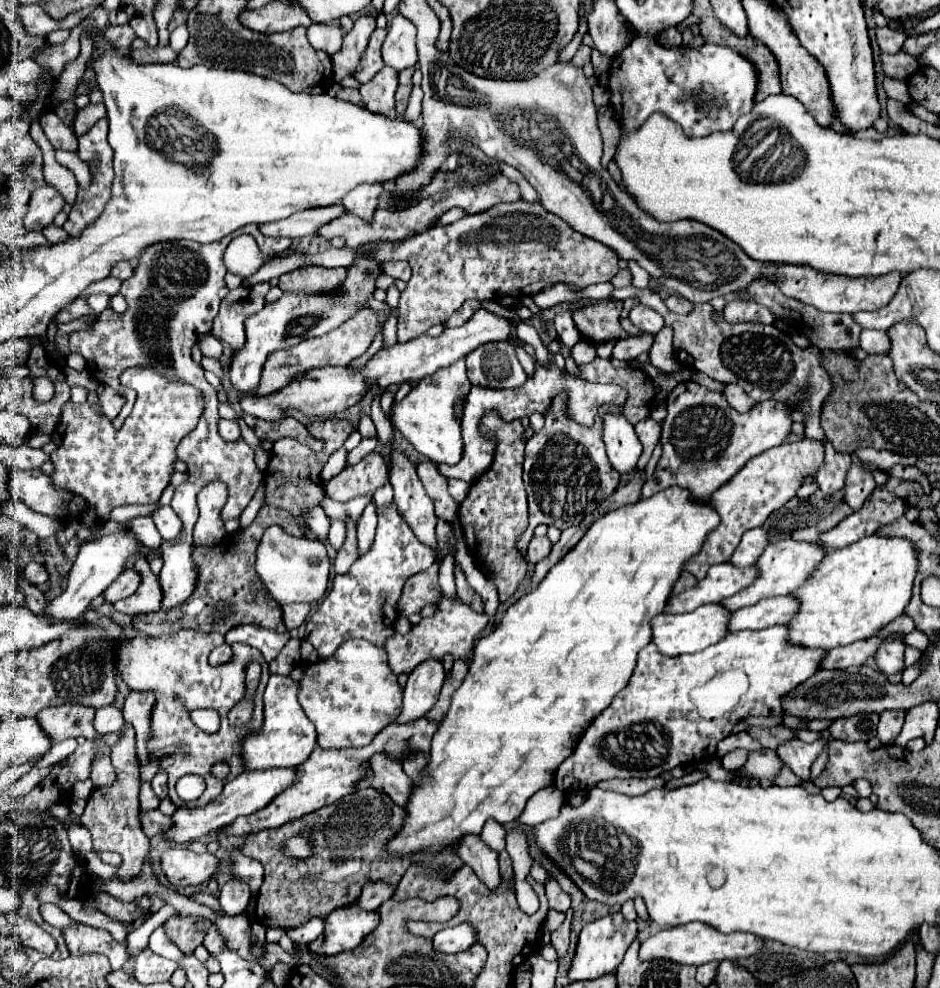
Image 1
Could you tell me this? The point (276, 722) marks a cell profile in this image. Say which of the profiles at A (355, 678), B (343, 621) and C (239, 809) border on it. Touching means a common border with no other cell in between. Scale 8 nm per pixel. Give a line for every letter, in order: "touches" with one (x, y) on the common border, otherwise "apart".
A: touches (307, 715)
B: apart
C: touches (271, 767)

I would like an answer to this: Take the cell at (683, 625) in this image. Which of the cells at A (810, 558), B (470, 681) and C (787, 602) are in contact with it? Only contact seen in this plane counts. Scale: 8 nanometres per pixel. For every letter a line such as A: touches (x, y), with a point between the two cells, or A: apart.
A: touches (727, 607)
B: touches (651, 623)
C: touches (729, 622)

